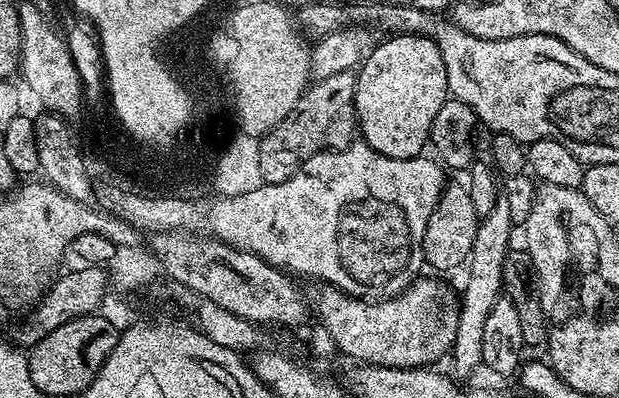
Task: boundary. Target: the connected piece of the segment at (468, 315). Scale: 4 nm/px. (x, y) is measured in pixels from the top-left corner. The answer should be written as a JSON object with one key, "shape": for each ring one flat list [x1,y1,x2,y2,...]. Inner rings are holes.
{"shape":[[504,194,498,195,495,202,495,210,491,210,491,214,478,223,473,249,467,261,469,277,465,280,465,293,462,291,459,296,459,326,457,327,457,334,451,353,451,361,453,360,454,368,452,371,458,377,469,376,477,367,482,367,483,326,488,314,491,312,491,308,503,296,503,285,501,282,503,278,503,262,511,248,509,235,513,231,515,231,515,225,511,218,511,209,507,203,507,198]]}

